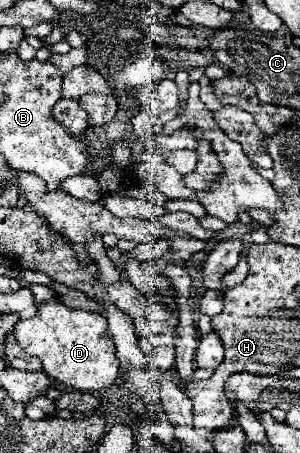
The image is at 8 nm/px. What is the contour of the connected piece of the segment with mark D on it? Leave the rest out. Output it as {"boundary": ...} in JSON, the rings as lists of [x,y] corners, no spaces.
{"boundary":[[[58,299],[40,305],[34,319],[16,323],[18,345],[42,361],[48,377],[80,391],[108,389],[118,379],[118,359],[112,337],[108,337],[108,323],[102,315],[90,311],[74,311]]]}

